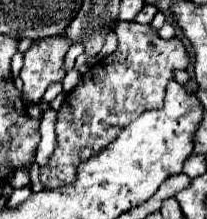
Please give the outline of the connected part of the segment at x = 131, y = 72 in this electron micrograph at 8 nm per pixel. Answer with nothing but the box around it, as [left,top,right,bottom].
[40,22,188,188]

